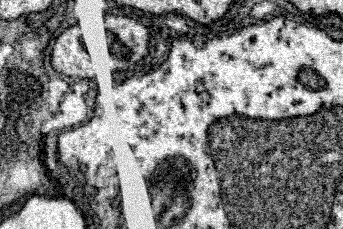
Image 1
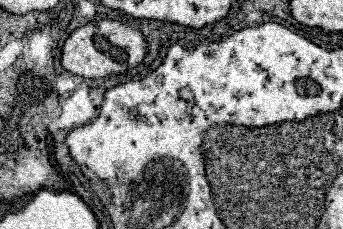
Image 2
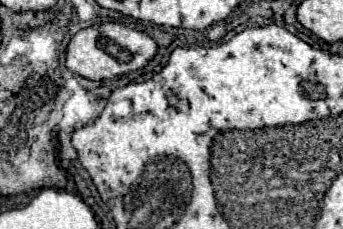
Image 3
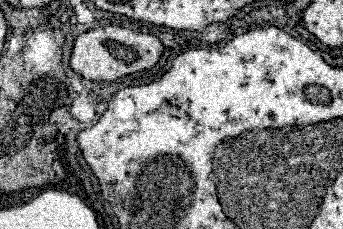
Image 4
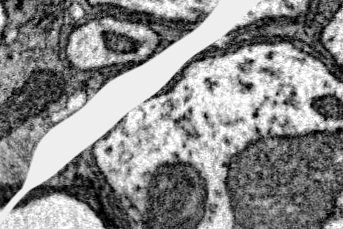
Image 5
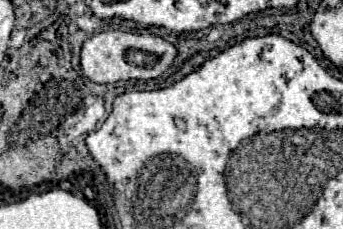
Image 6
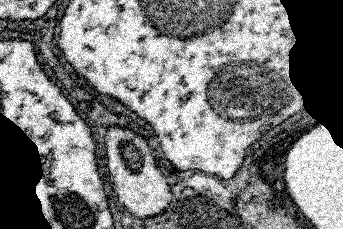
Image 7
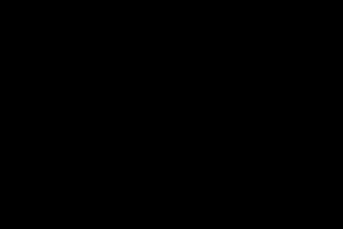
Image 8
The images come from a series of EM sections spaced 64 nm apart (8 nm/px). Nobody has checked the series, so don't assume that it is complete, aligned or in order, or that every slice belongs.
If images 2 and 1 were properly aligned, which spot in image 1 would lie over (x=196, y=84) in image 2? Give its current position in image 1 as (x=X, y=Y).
(x=204, y=81)

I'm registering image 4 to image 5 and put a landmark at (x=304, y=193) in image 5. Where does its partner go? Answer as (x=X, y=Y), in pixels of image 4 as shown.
(x=295, y=184)

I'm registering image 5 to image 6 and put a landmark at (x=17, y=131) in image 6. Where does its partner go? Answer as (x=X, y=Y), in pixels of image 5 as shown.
(x=4, y=117)

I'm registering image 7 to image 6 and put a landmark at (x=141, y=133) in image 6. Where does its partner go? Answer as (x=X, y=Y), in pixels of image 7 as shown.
(x=201, y=135)

